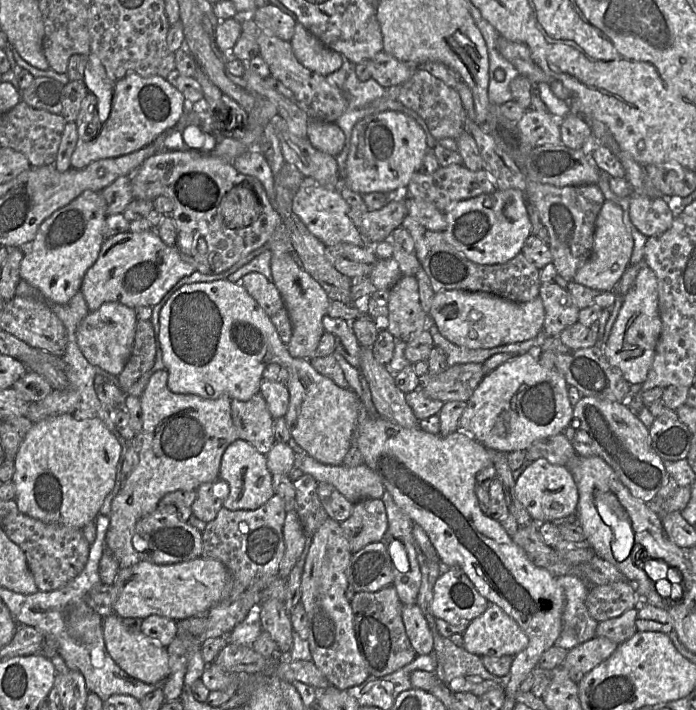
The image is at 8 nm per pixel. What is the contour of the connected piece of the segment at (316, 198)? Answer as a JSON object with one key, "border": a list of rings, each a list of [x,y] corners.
{"border":[[[304,176],[293,192],[292,210],[312,233],[325,246],[348,243],[355,246],[368,245],[350,218],[350,209],[338,188],[327,188],[316,179]]]}

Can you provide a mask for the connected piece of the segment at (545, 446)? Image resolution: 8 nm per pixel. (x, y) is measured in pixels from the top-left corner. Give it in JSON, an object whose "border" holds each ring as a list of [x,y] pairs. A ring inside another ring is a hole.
{"border":[[[563,432],[537,440],[526,449],[526,458],[530,461],[545,458],[569,470],[575,455],[577,453]]]}

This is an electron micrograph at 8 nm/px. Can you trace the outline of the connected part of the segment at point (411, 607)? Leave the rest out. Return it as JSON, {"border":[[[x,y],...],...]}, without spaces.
{"border":[[[416,604],[403,605],[402,619],[406,634],[418,655],[433,652],[434,638],[428,619]]]}

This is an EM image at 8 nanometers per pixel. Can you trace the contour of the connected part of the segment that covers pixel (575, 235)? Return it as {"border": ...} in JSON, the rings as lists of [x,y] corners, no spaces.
{"border":[[[528,177],[526,183],[526,200],[538,212],[549,235],[547,244],[552,254],[552,264],[558,276],[570,282],[591,255],[595,222],[606,200],[604,194],[596,184],[558,187],[533,181]]]}

